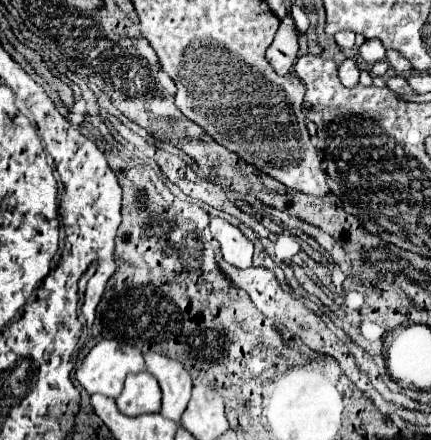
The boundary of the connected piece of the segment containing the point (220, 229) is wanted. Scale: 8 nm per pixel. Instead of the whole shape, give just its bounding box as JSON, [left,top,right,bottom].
[210,218,252,268]

